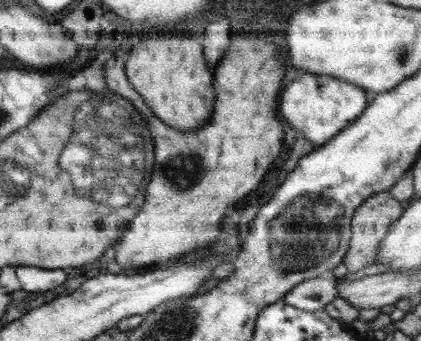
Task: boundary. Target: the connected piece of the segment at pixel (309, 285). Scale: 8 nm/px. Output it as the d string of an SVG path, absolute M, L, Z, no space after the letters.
M316 277L302 281L299 285L293 286L289 293L285 293L281 297L281 301L293 305L293 307L313 312L324 308L337 297L338 281L339 279L335 277L331 277L331 279Z

